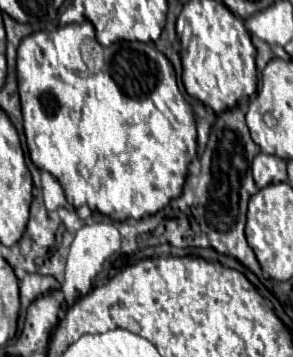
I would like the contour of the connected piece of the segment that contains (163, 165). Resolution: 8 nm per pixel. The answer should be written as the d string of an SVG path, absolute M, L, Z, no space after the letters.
M86 20L82 24L68 24L62 26L54 32L34 32L30 36L26 36L20 46L18 46L18 94L23 115L24 134L26 136L26 144L28 144L28 152L30 152L30 160L34 162L36 168L50 172L64 188L68 204L74 208L80 208L84 204L88 204L94 212L106 214L116 222L124 222L124 220L140 220L144 216L156 214L158 210L162 210L172 198L180 196L184 180L188 176L188 164L196 158L196 120L194 120L194 112L192 106L184 100L180 88L178 88L178 80L176 80L176 72L172 62L160 52L156 50L152 44L144 44L144 42L116 42L114 46L104 50L104 66L98 74L90 74L88 66L84 64L82 56L80 56L80 46L86 38L94 38L94 26Z

